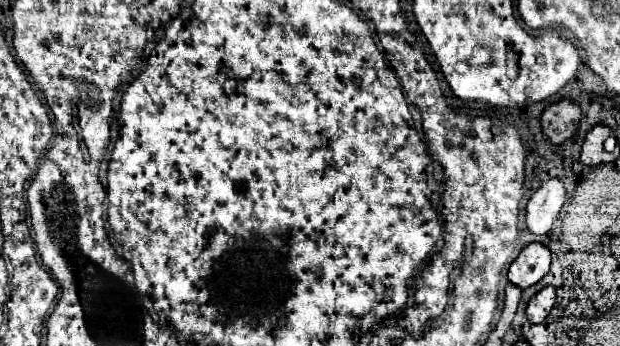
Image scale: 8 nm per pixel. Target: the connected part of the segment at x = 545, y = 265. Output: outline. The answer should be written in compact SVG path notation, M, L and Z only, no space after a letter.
M529 243L509 267L509 281L521 289L531 287L549 273L551 251L543 243Z

